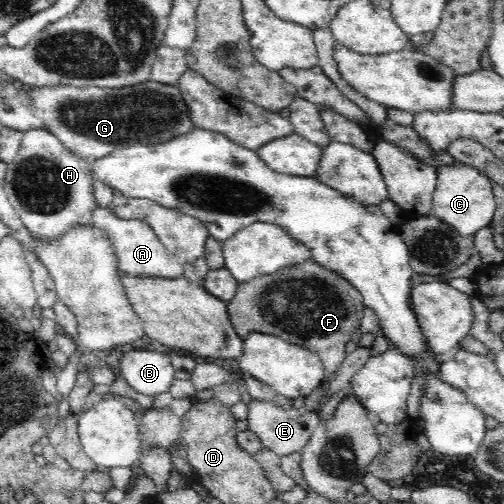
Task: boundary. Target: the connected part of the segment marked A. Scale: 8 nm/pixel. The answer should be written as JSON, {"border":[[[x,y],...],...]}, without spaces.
{"border":[[[96,206],[92,212],[91,223],[111,234],[116,256],[119,258],[119,270],[128,276],[176,278],[183,275],[183,265],[168,252],[168,249],[144,221],[122,221],[114,215],[109,206]]]}

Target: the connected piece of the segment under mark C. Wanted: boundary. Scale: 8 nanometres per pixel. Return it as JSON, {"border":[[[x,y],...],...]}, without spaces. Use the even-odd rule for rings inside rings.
{"border":[[[456,161],[448,166],[440,166],[437,172],[432,216],[462,237],[474,236],[480,229],[489,226],[496,210],[491,180],[477,168]]]}

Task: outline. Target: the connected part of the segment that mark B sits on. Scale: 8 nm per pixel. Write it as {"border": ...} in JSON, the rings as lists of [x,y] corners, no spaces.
{"border":[[[133,349],[119,360],[120,374],[136,393],[156,396],[170,392],[176,370],[170,355],[147,349]]]}

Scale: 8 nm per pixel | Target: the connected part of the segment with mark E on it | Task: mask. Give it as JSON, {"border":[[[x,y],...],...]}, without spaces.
{"border":[[[253,399],[248,404],[248,430],[254,432],[262,442],[265,449],[274,451],[280,457],[294,452],[301,452],[307,446],[310,438],[319,425],[319,414],[304,407],[282,409],[271,401],[260,401]]]}

